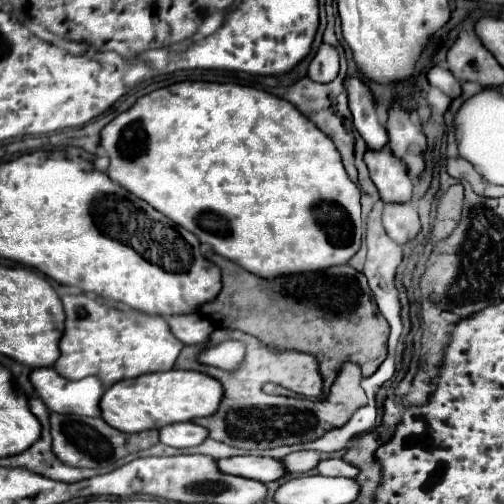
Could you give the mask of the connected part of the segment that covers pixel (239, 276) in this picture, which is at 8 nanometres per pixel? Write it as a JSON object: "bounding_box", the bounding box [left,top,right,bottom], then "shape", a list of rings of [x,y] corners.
{"bounding_box":[199,251,389,395],"shape":[[[207,251],[205,257],[219,265],[223,289],[213,301],[201,305],[199,313],[207,315],[215,327],[245,331],[275,351],[291,349],[313,355],[319,363],[325,395],[339,373],[341,363],[355,361],[361,367],[363,377],[369,377],[385,361],[389,325],[385,317],[377,313],[365,275],[347,263],[313,273],[261,279],[213,251]]]}

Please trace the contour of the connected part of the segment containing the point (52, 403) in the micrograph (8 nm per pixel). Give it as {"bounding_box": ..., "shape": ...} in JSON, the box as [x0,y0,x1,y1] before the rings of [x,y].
{"bounding_box":[29,367,105,417],"shape":[[[39,367],[31,371],[29,379],[49,411],[87,417],[101,415],[99,399],[105,389],[99,377],[69,381],[61,377],[53,367]]]}

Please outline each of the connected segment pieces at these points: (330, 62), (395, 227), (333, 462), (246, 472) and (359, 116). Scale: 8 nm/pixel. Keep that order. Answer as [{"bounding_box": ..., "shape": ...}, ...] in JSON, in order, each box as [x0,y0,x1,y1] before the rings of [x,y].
[{"bounding_box":[309,43,339,83],"shape":[[[321,43],[313,61],[309,63],[309,77],[317,83],[329,83],[337,77],[339,73],[339,53],[335,51],[335,47]]]},{"bounding_box":[383,201,421,245],"shape":[[[407,201],[405,205],[385,203],[385,207],[383,207],[383,227],[401,245],[405,241],[409,241],[411,237],[415,237],[421,229],[415,203],[413,201]]]},{"bounding_box":[317,459,357,477],"shape":[[[321,459],[317,463],[317,473],[327,475],[327,477],[355,477],[357,469],[343,459]]]},{"bounding_box":[217,457,285,483],"shape":[[[227,457],[217,459],[217,467],[221,469],[221,473],[249,477],[263,483],[275,481],[285,475],[283,463],[271,457]]]},{"bounding_box":[345,77,387,149],"shape":[[[347,77],[345,89],[349,99],[349,109],[353,113],[359,135],[365,139],[369,149],[383,149],[387,145],[387,131],[377,119],[375,99],[371,89],[359,77]]]}]

